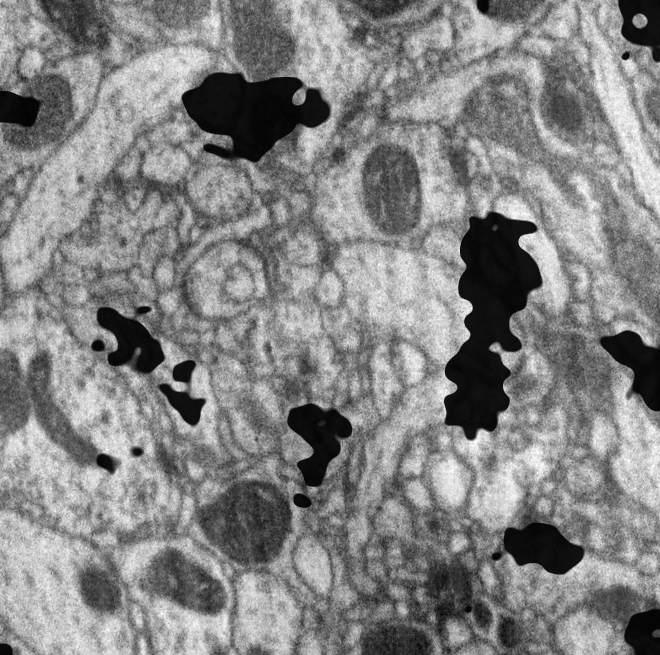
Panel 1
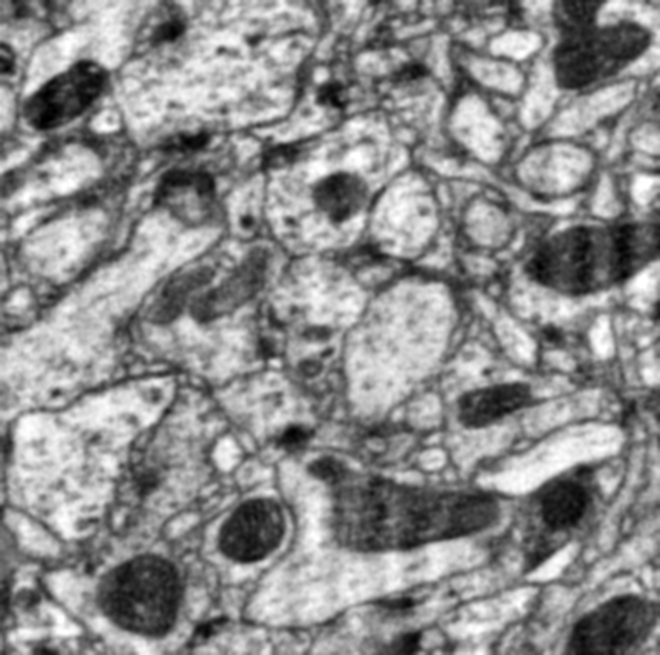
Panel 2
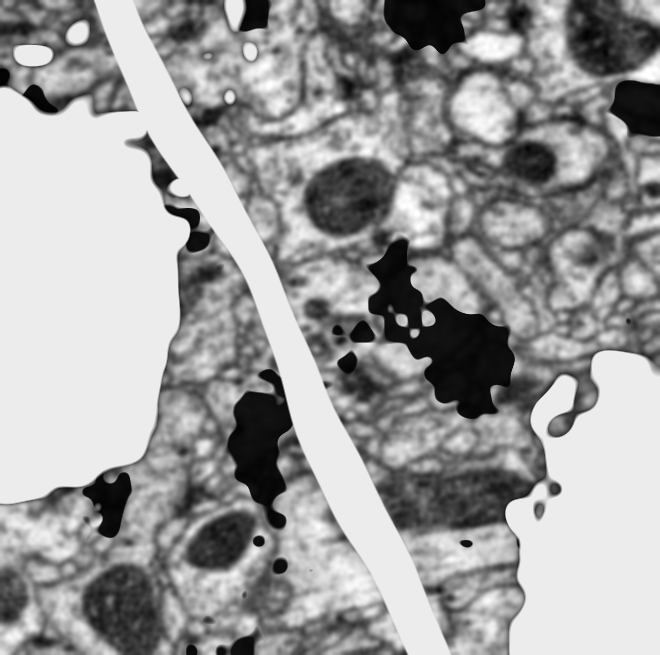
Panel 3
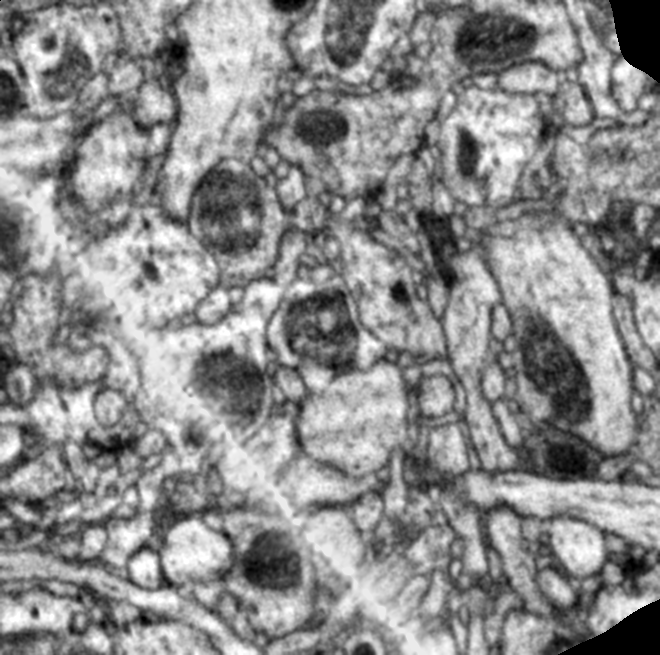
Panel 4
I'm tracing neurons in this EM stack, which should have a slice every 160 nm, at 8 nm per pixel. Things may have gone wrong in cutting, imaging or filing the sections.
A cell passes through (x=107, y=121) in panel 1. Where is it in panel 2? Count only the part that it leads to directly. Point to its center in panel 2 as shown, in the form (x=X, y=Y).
(x=500, y=77)

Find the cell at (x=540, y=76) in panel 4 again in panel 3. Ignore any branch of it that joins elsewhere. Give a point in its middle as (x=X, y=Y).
(x=174, y=615)

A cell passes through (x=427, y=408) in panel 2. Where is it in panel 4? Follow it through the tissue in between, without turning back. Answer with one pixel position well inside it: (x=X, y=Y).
(x=436, y=395)

